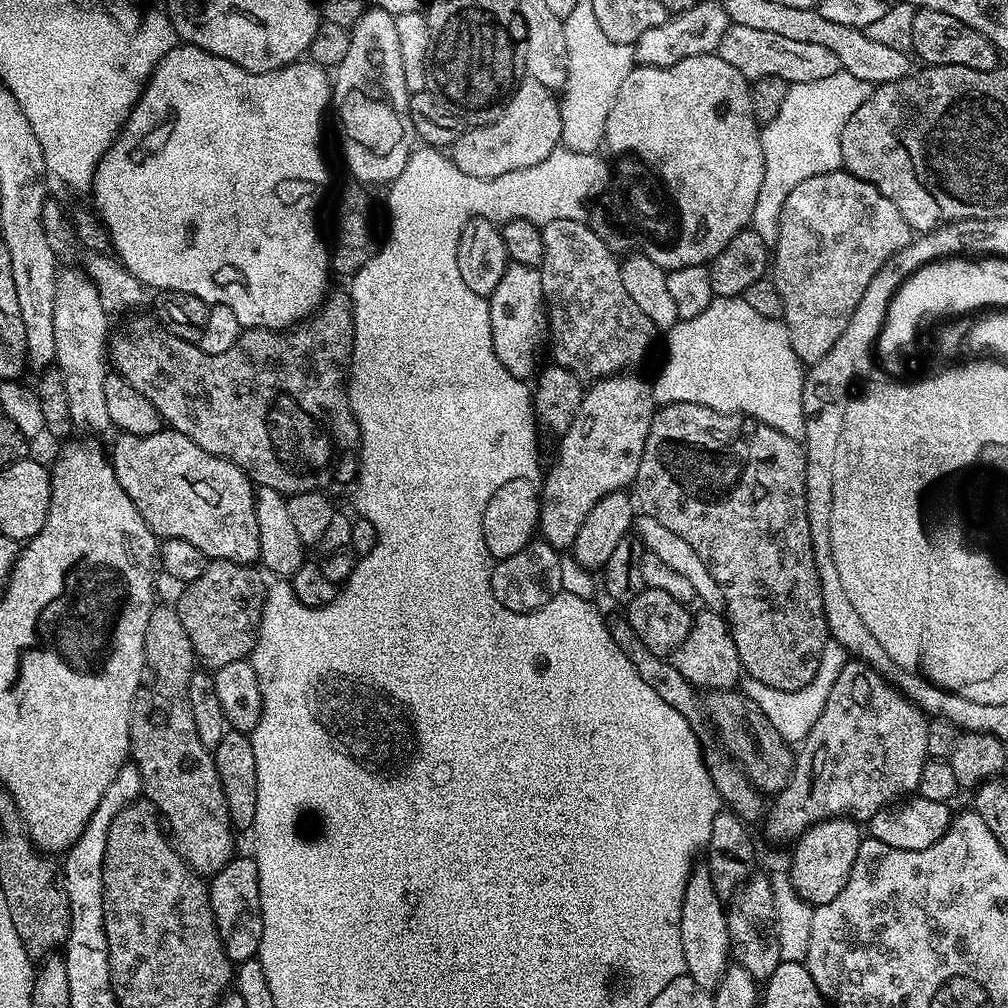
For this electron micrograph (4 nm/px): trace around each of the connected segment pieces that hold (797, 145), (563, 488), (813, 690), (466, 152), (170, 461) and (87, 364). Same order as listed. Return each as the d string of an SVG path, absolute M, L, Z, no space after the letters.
M846 71L830 74L830 78L818 78L818 82L790 84L786 98L782 101L782 110L774 114L770 123L763 125L760 133L760 145L764 155L764 177L762 190L758 190L758 202L754 202L752 227L769 246L775 245L778 238L778 222L782 214L782 205L786 202L790 190L814 174L835 172L842 165L842 126L862 106L868 97L870 86L861 80L855 80Z
M636 374L605 376L604 379L595 381L585 391L574 422L570 422L570 426L559 437L560 453L556 456L556 465L549 472L547 469L542 480L542 491L539 493L538 532L554 549L571 549L582 522L586 522L586 514L594 510L596 503L606 494L627 489L636 479L638 462L642 462L642 450L646 446L646 434L650 430L650 422L654 418L658 405L652 396L651 383L647 379L639 380L632 375Z
M830 638L822 650L820 665L814 678L810 678L810 682L806 682L806 686L802 686L802 690L794 690L793 692L774 690L774 686L766 686L762 682L749 679L746 693L750 699L758 702L758 706L762 706L764 712L771 715L774 730L782 732L785 740L802 742L806 738L806 734L810 734L814 722L818 722L818 714L822 714L822 709L826 706L826 697L834 687L834 681L838 679L838 674L842 674L842 666L846 666L849 659L848 649Z
M523 75L504 103L503 110L489 124L473 125L450 146L452 161L472 178L501 177L542 162L559 147L561 112L555 93L536 78Z
M161 430L149 436L120 432L110 448L110 463L122 490L138 506L138 514L157 538L182 538L194 542L202 554L212 560L229 560L235 564L259 561L259 532L256 521L256 499L252 477L234 462L215 456L198 446L186 434Z
M79 267L68 268L65 272L63 269L57 275L54 294L54 366L62 374L62 382L66 382L73 425L88 432L104 432L110 428L104 391L104 379L110 374L106 363L106 341L110 336L108 320L102 298L98 298L98 290L87 274Z

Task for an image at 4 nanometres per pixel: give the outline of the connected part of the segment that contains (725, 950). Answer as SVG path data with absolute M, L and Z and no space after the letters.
M707 866L693 867L686 882L686 894L682 898L682 918L680 919L682 938L682 958L686 975L698 986L714 990L728 969L732 943L728 933L728 914L725 901L714 890Z

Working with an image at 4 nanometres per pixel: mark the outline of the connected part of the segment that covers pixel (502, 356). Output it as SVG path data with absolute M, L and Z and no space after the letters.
M509 263L508 268L502 274L502 282L494 286L492 295L487 297L487 302L490 310L492 349L498 362L506 366L506 370L510 370L514 378L527 381L535 377L538 372L535 356L539 354L543 344L545 347L550 336L548 306L544 303L540 269Z

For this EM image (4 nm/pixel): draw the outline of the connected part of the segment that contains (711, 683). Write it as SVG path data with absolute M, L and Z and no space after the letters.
M700 610L700 613L697 611L692 617L690 634L686 634L684 641L673 650L670 659L678 670L678 674L682 674L682 678L686 678L686 682L690 682L697 690L722 691L735 689L740 684L738 682L740 676L742 677L742 669L738 658L738 646L734 646L732 631L729 630L728 621L721 613L707 610Z

